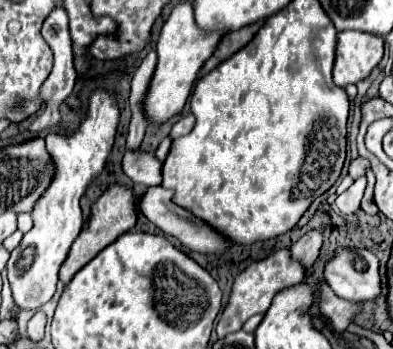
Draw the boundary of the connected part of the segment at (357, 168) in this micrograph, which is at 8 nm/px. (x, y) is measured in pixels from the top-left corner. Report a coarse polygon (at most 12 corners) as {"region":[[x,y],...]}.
{"region":[[358,158],[350,164],[348,174],[352,178],[366,176],[370,162]]}

